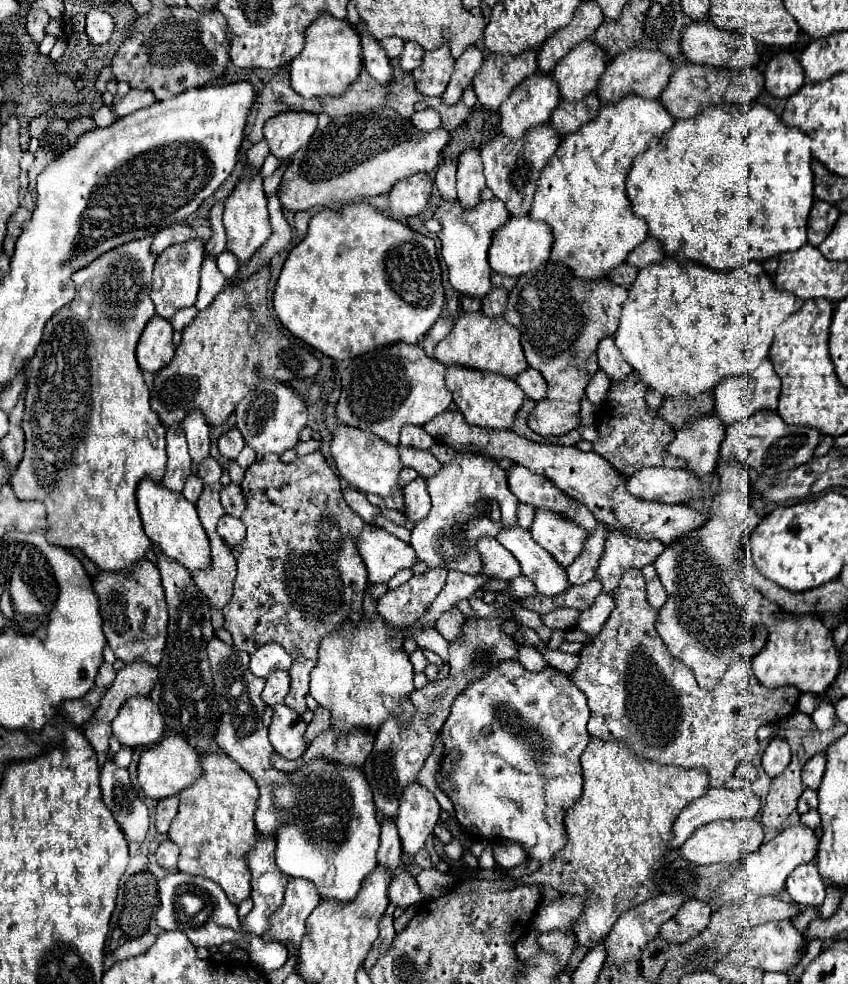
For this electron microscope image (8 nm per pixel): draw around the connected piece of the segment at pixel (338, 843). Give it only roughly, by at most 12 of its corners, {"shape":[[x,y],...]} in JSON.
{"shape":[[308,761],[276,789],[276,865],[354,901],[378,865],[364,773]]}

